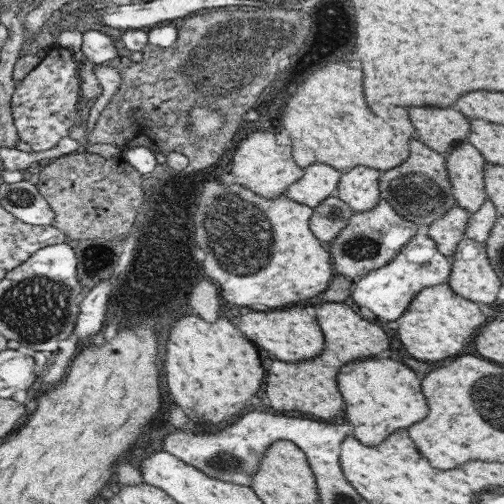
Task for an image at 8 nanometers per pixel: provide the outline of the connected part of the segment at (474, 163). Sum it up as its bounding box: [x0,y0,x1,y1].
[445,140,487,213]

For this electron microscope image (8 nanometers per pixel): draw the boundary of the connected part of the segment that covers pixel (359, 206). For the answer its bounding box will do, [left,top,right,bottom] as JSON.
[336,165,382,212]

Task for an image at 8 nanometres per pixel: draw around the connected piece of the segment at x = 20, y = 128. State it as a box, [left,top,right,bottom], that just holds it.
[11,46,97,152]

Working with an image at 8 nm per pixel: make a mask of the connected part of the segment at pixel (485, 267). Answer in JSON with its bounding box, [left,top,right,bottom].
[447,238,503,304]

